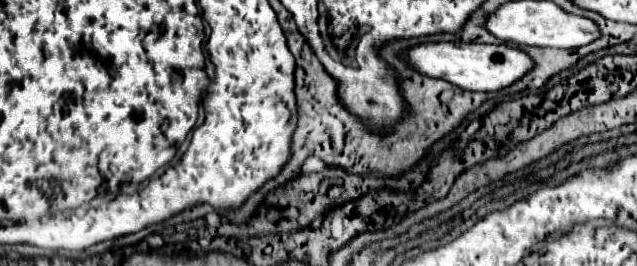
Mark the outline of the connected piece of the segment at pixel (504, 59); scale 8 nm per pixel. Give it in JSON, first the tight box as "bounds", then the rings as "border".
{"bounds":[405,41,535,91],"border":[[[461,41],[423,43],[407,51],[405,57],[419,73],[445,79],[467,91],[501,91],[517,83],[535,67],[533,57],[521,49],[509,45],[481,45],[481,43],[461,43]]]}

